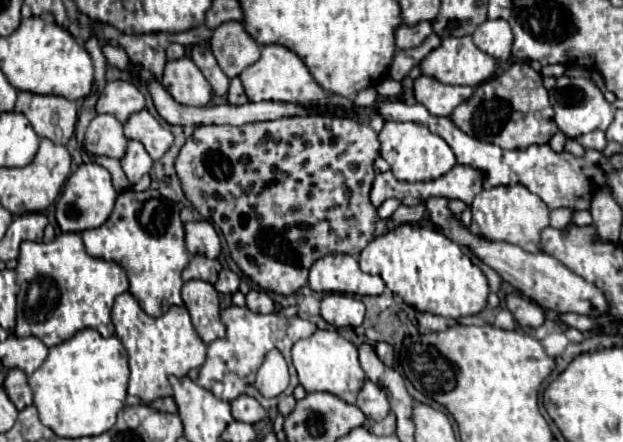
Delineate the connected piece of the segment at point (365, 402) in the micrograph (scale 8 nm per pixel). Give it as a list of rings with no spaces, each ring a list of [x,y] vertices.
[[[366,380],[366,384],[362,386],[356,406],[360,406],[360,410],[366,414],[370,422],[382,422],[390,412],[386,394],[370,380]]]

